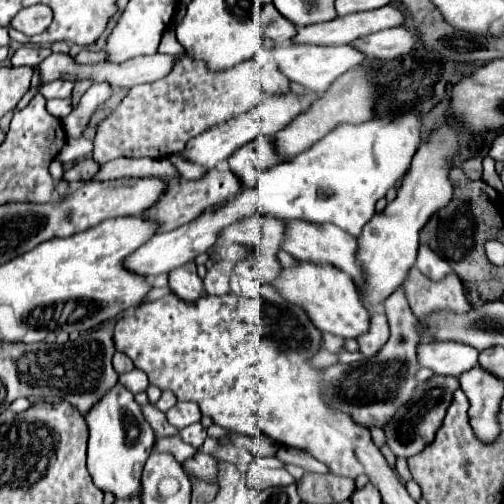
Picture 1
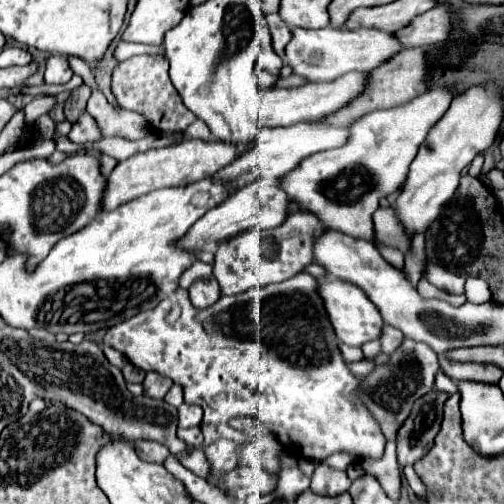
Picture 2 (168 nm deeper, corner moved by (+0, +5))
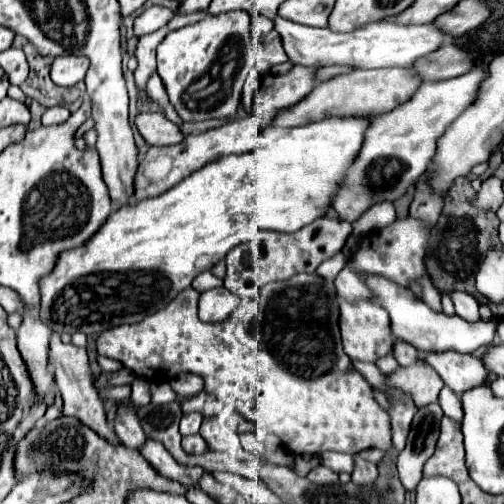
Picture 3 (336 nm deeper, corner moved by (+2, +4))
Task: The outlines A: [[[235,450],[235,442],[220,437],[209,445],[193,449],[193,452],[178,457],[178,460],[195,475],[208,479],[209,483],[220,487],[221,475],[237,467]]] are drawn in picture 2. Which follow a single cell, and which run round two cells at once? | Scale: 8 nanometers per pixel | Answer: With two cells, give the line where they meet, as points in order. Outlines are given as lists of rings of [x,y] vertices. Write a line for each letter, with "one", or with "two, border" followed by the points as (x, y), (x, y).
A: two, border (202, 448), (202, 452), (211, 467), (211, 473), (208, 478)

